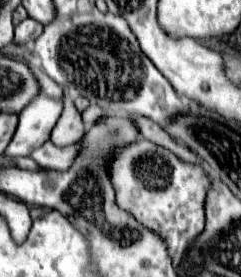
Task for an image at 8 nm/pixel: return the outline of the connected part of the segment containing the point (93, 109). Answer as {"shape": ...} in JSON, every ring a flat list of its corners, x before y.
{"shape":[[89,106,81,116,83,116,83,122,85,122,87,130,89,130,93,124,97,124,97,122,99,122,99,118,103,118,103,116,105,116,105,112,103,112,99,106]]}

